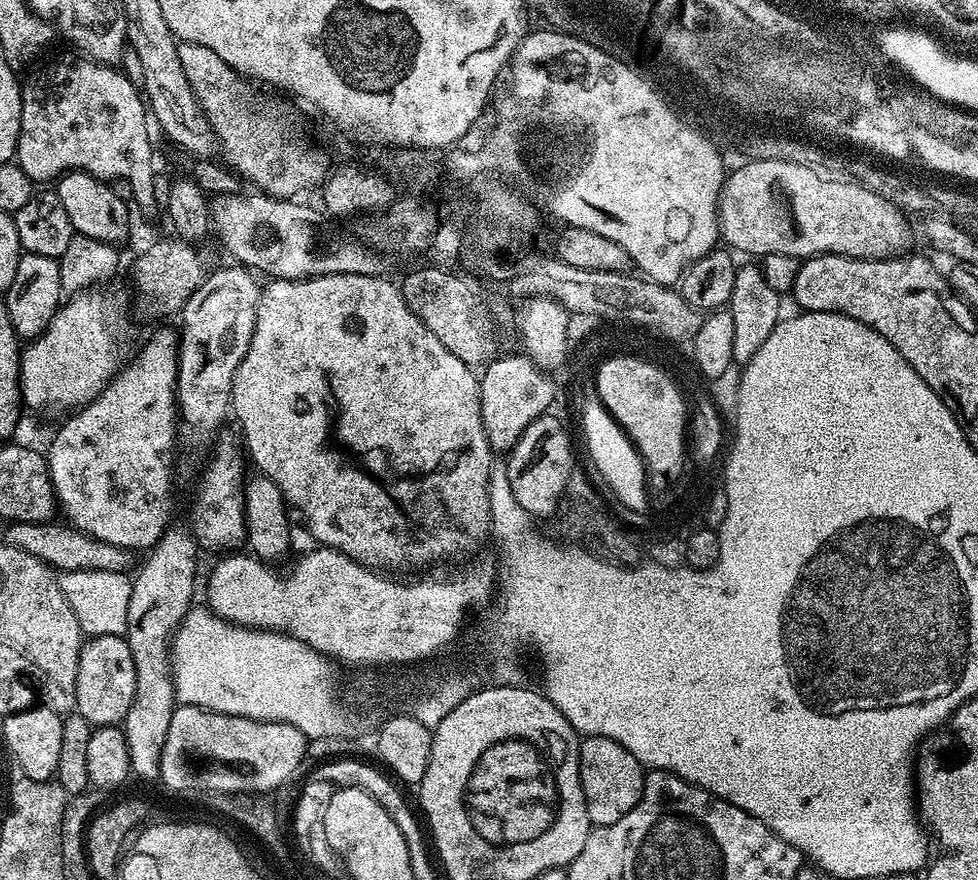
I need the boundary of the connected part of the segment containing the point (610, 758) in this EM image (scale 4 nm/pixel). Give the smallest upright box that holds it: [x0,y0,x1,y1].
[580,736,645,828]

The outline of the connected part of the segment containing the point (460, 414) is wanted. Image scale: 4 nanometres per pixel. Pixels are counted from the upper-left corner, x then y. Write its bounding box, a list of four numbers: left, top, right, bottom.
[231,274,494,574]

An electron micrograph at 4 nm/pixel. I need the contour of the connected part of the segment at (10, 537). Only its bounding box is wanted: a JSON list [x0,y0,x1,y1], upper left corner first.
[2,522,133,573]

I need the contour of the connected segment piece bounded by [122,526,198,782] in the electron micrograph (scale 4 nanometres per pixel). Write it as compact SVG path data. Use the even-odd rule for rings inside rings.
M169 527L164 537L156 543L156 547L147 553L148 561L140 568L140 573L132 580L132 593L130 594L130 610L128 611L128 630L126 639L130 650L134 654L134 674L136 675L136 690L134 702L124 723L124 737L126 746L130 750L132 763L131 775L141 776L144 780L159 781L160 759L162 746L166 742L166 734L170 730L170 718L178 706L176 699L176 683L172 677L172 642L177 628L180 627L189 608L193 607L192 595L196 592L196 552L198 545L196 537L187 527Z

